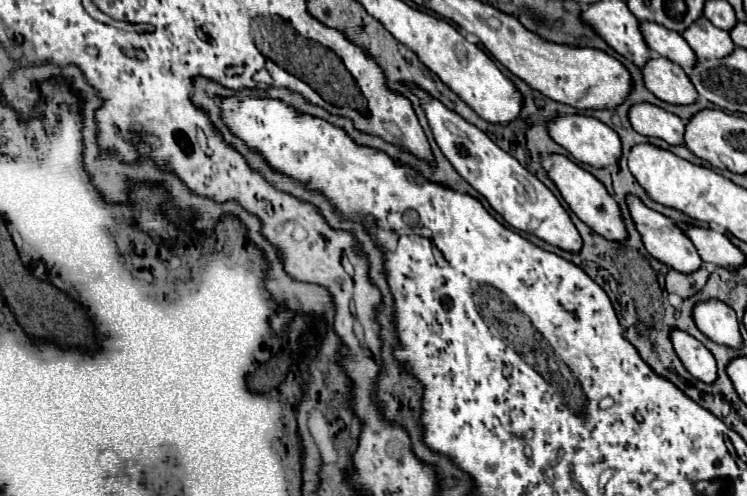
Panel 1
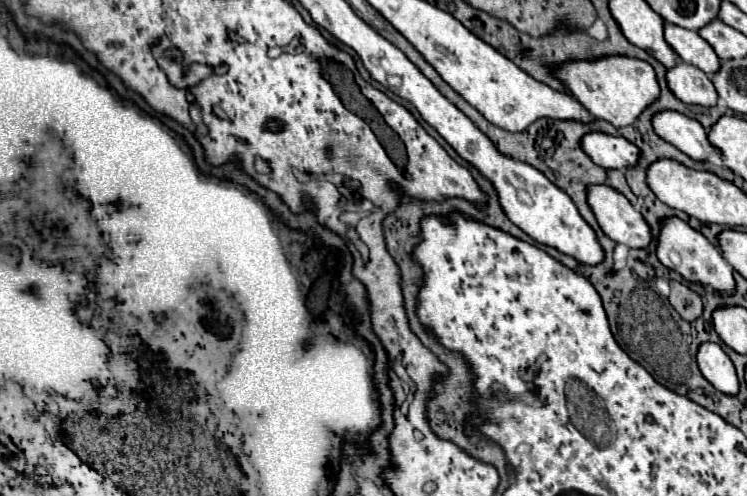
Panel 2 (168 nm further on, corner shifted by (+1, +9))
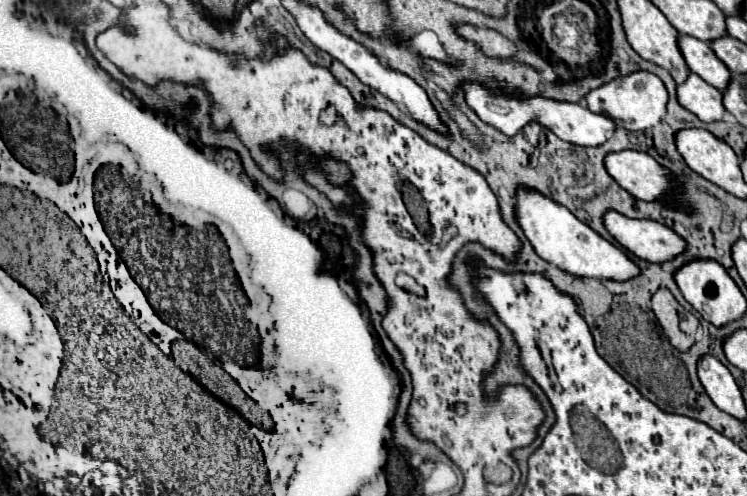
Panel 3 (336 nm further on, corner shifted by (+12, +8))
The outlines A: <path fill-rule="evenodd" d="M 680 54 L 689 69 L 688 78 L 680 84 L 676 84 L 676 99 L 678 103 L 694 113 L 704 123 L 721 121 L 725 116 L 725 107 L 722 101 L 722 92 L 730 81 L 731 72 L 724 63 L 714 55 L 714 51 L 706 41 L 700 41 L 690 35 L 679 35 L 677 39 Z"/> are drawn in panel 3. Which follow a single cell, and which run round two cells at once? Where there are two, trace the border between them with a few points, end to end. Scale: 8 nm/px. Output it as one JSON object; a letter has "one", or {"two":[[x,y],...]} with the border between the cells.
{"A":{"two":[[689,72],[695,72],[721,92]]}}

